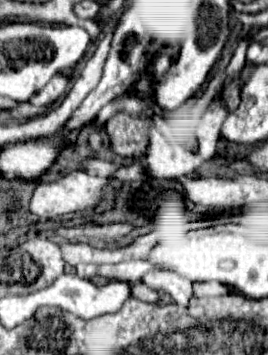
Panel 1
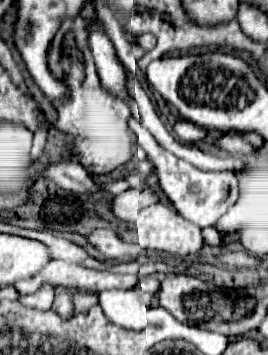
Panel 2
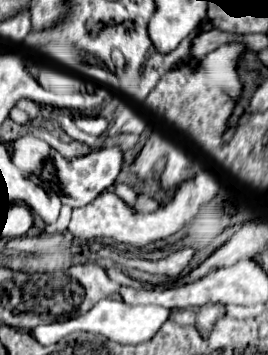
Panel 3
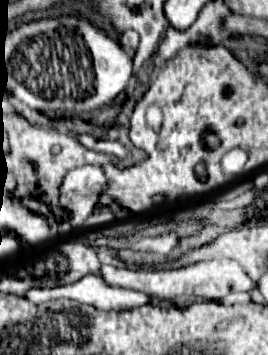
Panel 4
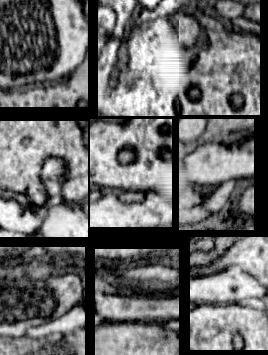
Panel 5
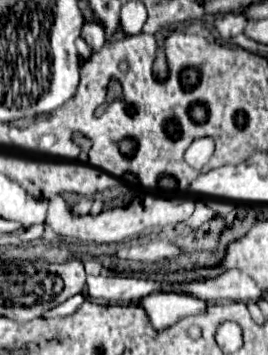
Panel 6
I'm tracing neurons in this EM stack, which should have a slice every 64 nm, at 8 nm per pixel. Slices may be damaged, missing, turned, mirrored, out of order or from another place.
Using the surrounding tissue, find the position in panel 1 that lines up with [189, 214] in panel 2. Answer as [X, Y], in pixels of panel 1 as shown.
[39, 181]

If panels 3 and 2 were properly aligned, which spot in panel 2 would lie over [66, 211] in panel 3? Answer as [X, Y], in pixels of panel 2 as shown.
[207, 232]

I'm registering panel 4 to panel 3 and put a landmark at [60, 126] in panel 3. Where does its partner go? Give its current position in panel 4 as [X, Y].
[53, 133]

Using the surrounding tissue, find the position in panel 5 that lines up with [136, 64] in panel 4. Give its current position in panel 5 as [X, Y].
[113, 41]

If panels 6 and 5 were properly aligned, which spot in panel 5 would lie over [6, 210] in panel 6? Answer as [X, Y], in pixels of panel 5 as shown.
[2, 225]

